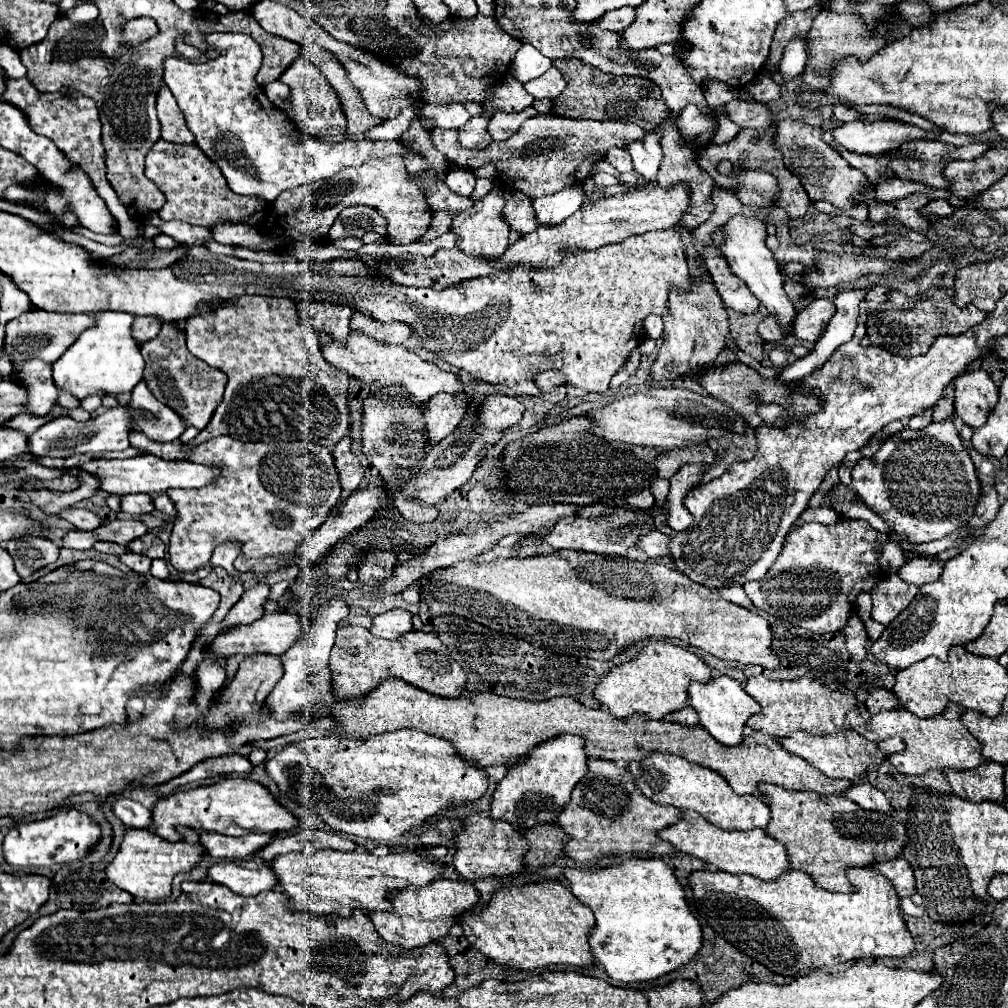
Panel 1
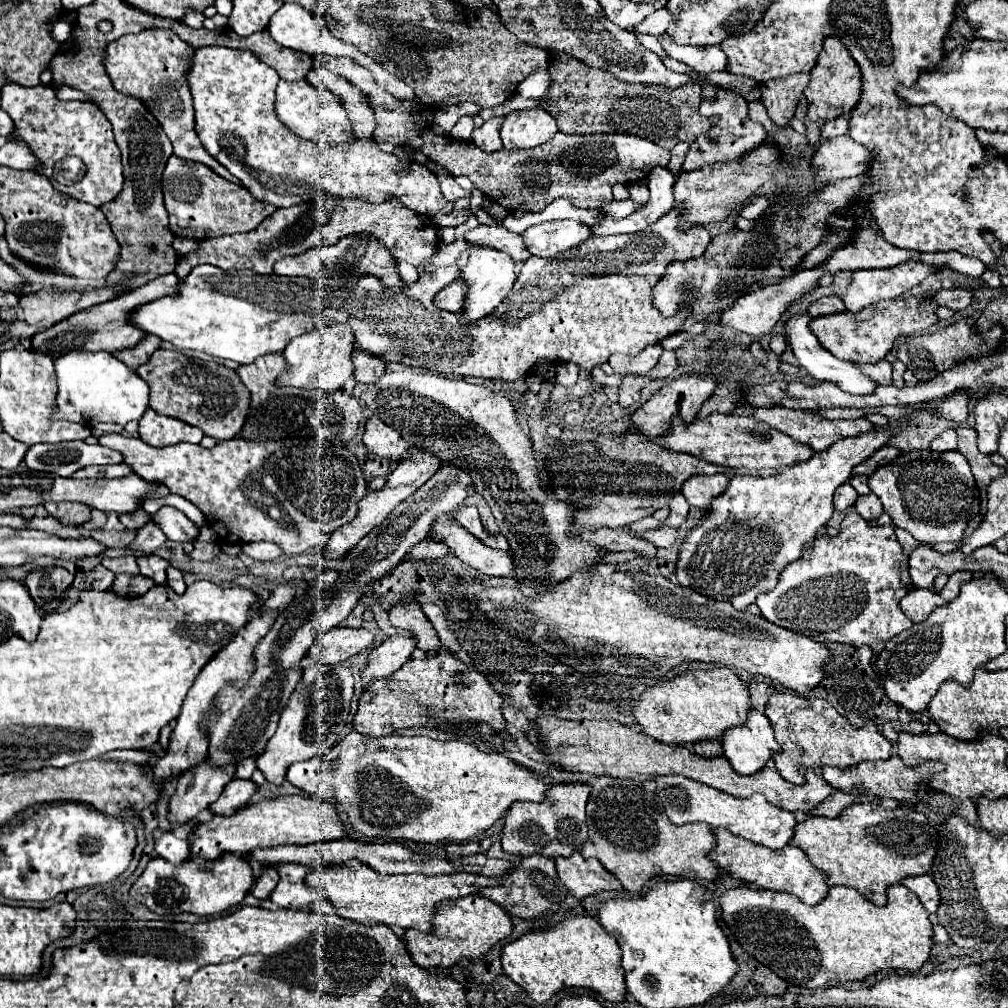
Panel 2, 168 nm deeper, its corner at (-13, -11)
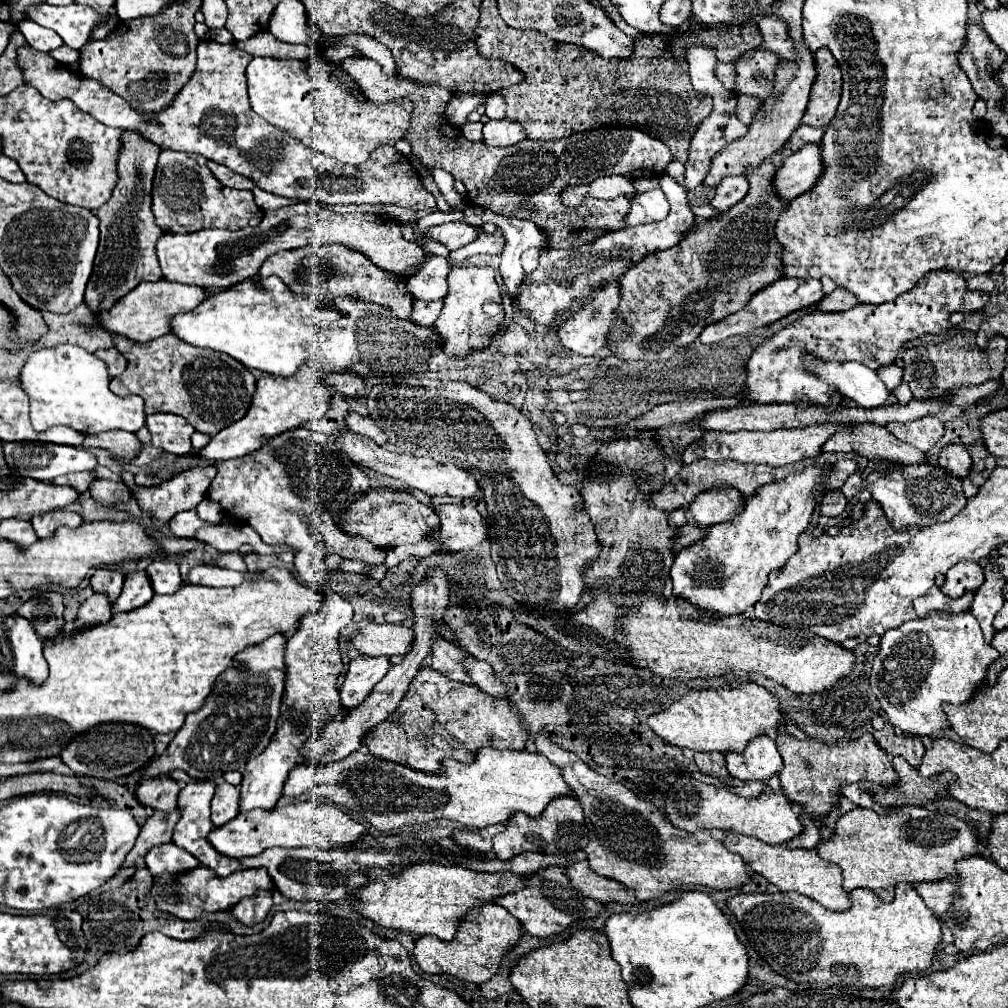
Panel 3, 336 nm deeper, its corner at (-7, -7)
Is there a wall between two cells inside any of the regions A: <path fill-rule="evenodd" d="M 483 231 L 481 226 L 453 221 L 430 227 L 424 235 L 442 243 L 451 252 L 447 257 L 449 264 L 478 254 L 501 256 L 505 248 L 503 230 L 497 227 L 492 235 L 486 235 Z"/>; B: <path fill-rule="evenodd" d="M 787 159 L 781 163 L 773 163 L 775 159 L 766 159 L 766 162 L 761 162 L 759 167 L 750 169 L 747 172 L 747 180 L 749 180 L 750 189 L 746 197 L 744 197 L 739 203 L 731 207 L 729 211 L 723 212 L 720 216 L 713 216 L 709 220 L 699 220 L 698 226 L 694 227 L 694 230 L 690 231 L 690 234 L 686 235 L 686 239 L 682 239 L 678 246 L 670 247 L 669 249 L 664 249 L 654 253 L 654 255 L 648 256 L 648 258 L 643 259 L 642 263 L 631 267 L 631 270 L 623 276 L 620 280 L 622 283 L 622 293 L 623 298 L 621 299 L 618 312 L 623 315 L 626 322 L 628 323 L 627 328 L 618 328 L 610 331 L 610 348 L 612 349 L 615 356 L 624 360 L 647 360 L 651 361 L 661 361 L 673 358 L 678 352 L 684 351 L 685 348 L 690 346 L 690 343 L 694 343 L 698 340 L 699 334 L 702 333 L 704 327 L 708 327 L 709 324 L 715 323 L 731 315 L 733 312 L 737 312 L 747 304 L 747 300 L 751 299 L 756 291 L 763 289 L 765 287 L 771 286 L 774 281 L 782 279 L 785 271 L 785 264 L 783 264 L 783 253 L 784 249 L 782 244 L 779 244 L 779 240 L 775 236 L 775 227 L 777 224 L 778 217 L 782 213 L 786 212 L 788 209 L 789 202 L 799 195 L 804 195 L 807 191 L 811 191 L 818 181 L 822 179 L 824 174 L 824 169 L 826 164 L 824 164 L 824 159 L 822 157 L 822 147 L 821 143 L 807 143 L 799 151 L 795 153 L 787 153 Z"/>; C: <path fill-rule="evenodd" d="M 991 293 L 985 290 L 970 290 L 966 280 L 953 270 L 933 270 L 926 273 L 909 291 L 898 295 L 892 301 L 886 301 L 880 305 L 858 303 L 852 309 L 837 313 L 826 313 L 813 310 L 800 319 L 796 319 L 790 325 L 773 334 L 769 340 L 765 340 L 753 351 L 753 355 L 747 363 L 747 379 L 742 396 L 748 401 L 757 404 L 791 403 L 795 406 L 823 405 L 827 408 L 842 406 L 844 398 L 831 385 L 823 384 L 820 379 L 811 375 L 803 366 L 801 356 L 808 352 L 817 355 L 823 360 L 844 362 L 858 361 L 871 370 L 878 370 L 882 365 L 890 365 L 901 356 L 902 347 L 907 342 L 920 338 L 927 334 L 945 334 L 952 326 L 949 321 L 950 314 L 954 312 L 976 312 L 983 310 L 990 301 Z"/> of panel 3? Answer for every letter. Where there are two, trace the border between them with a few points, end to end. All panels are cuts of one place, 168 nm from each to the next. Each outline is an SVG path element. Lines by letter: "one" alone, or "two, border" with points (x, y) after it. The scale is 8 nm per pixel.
A: two, border (483, 234), (481, 233), (464, 246), (450, 251)
B: two, border (778, 165), (772, 178), (772, 184), (776, 192), (788, 202)
C: one

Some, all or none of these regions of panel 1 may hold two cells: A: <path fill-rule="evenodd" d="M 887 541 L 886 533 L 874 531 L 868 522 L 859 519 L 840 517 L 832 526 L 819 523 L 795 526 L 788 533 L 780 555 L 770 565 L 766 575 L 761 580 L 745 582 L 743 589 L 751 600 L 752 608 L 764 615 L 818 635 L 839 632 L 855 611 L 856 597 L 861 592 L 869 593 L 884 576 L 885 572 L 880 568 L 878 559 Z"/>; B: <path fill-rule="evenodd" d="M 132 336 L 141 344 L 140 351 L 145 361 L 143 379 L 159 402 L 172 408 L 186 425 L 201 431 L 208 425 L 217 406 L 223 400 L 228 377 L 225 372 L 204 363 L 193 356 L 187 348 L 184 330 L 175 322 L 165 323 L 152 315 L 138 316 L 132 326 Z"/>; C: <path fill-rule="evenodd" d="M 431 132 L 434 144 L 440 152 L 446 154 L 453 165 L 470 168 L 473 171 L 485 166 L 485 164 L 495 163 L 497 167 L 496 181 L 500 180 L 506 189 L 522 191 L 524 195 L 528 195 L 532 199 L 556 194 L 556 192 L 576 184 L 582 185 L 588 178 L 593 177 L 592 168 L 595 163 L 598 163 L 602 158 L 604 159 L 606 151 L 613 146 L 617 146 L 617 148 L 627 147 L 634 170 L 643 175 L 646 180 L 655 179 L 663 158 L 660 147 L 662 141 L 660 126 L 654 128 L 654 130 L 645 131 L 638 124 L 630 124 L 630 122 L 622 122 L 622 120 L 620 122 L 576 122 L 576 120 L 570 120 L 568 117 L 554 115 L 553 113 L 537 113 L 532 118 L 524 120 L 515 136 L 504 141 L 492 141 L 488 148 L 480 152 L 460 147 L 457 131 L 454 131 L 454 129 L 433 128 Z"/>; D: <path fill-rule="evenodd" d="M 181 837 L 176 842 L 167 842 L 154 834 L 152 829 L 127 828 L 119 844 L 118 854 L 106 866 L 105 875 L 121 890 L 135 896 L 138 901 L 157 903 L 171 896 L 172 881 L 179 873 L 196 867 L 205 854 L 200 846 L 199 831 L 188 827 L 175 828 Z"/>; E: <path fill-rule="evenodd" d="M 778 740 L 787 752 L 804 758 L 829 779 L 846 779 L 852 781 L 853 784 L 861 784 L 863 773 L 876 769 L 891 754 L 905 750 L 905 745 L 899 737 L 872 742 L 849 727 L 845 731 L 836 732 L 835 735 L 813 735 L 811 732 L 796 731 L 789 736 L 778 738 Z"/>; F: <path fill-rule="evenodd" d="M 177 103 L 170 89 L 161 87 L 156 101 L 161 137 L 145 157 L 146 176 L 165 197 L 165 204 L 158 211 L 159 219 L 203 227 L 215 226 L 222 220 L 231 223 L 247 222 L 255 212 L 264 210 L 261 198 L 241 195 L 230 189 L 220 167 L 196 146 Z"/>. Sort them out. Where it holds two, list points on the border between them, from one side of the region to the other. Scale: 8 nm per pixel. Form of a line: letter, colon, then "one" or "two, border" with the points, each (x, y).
A: one
B: two, border (163, 321), (159, 332), (141, 344)
C: two, border (646, 131), (642, 138), (634, 139), (627, 147)
D: one
E: one
F: two, border (161, 138), (169, 142), (194, 143)

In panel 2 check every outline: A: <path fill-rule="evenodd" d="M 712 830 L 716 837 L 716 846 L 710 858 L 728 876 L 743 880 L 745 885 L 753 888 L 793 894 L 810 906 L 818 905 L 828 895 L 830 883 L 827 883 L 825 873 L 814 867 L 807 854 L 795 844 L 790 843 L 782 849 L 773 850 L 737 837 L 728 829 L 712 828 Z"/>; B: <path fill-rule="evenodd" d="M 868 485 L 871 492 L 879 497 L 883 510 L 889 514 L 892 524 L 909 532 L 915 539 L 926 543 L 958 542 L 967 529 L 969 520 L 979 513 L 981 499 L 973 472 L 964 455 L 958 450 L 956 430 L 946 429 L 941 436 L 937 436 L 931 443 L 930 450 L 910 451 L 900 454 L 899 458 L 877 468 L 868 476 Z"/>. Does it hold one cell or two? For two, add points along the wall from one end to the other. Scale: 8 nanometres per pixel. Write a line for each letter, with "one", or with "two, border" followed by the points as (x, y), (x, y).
A: one
B: two, border (930, 450), (944, 451), (957, 450)

